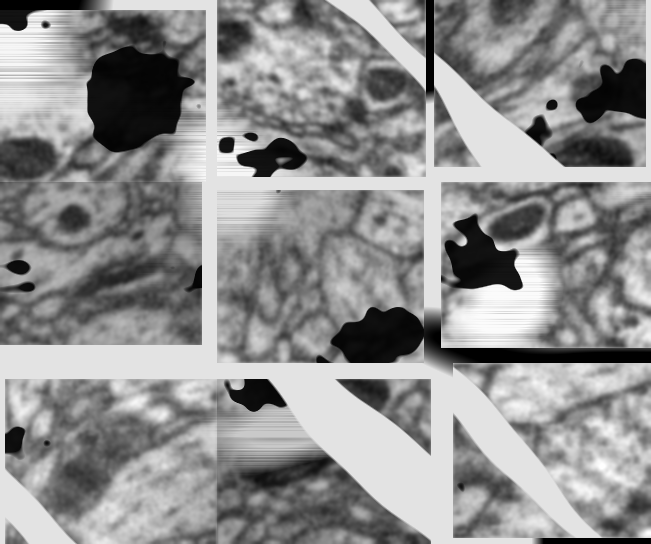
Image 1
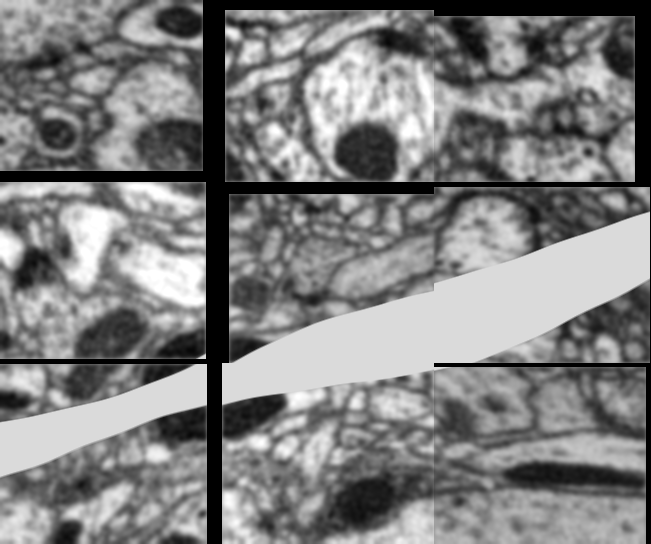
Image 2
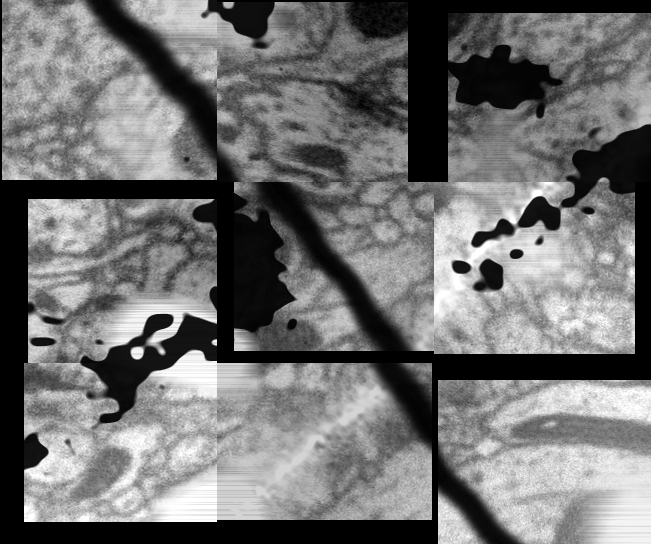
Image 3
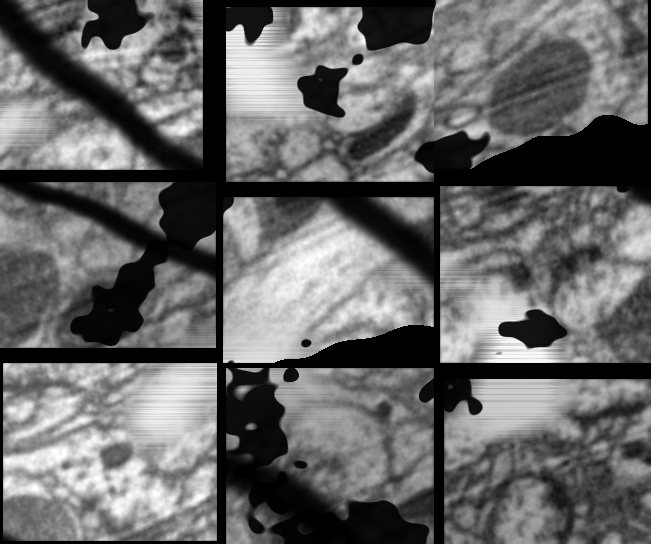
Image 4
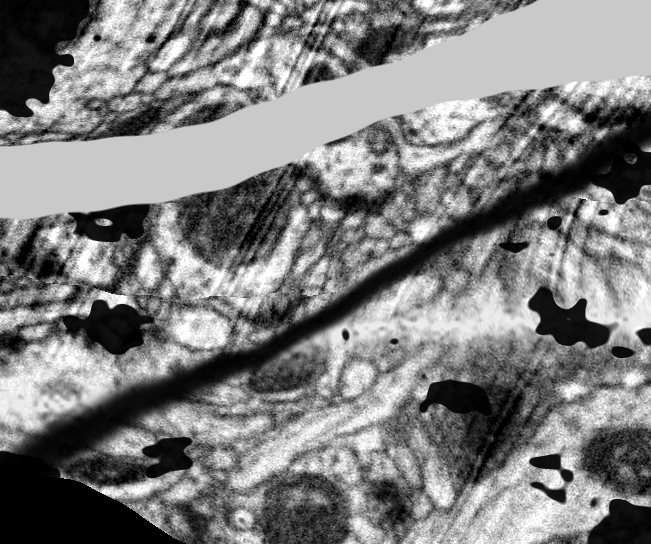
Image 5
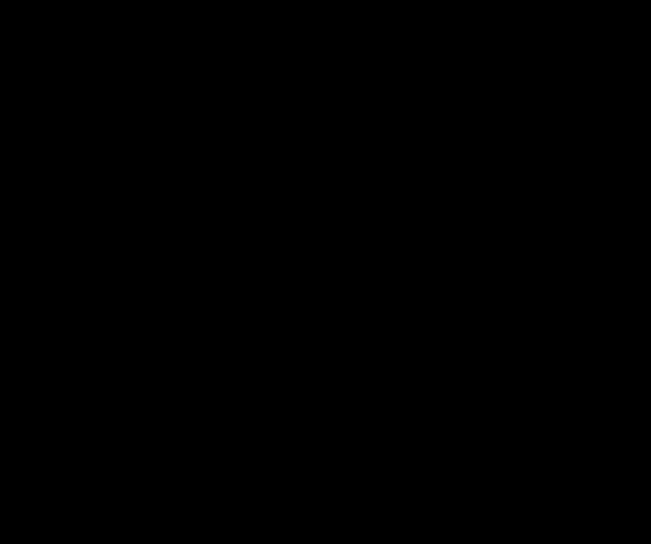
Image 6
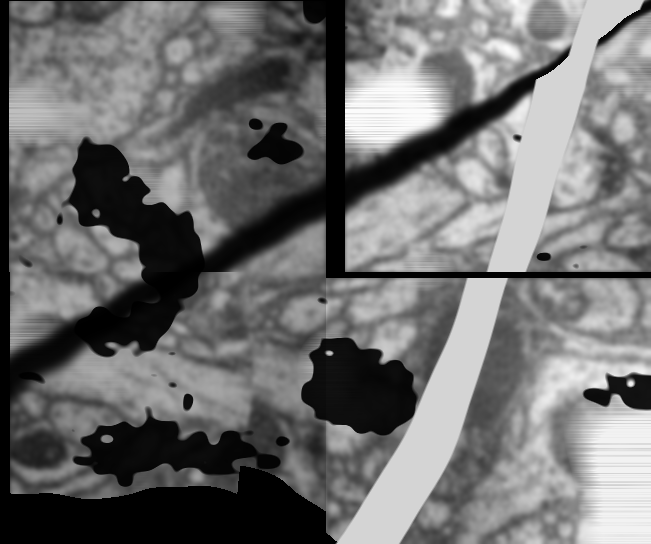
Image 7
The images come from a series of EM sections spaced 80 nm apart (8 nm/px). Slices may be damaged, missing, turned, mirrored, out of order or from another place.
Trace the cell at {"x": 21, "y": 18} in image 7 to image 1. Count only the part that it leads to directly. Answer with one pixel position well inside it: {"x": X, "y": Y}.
{"x": 458, "y": 510}

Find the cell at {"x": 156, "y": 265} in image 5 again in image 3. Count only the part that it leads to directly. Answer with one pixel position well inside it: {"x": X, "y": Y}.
{"x": 162, "y": 260}

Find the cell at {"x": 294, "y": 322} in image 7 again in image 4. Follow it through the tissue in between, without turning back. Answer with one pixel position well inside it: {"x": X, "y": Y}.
{"x": 175, "y": 325}

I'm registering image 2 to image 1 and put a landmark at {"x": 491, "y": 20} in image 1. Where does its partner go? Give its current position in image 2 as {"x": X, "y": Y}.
{"x": 157, "y": 148}

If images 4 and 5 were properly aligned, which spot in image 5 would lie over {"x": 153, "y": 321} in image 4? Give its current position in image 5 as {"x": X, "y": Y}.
{"x": 340, "y": 370}

